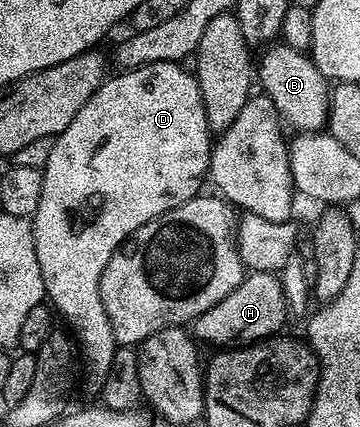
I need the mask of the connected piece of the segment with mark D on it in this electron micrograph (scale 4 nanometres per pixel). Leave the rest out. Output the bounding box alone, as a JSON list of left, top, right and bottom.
[33,62,213,393]

